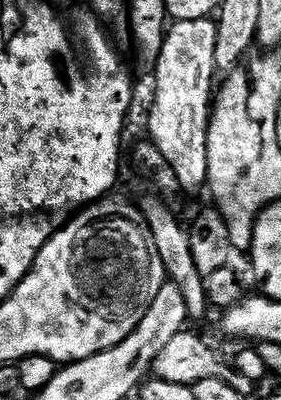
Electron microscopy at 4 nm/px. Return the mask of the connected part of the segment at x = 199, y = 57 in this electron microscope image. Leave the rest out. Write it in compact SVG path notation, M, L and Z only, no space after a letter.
M213 18L177 21L167 30L154 71L154 104L150 107L149 142L164 153L164 161L172 165L172 173L180 181L183 192L198 191L207 186L210 177L210 145L208 112L212 107L210 85L216 68L214 54L218 25Z

